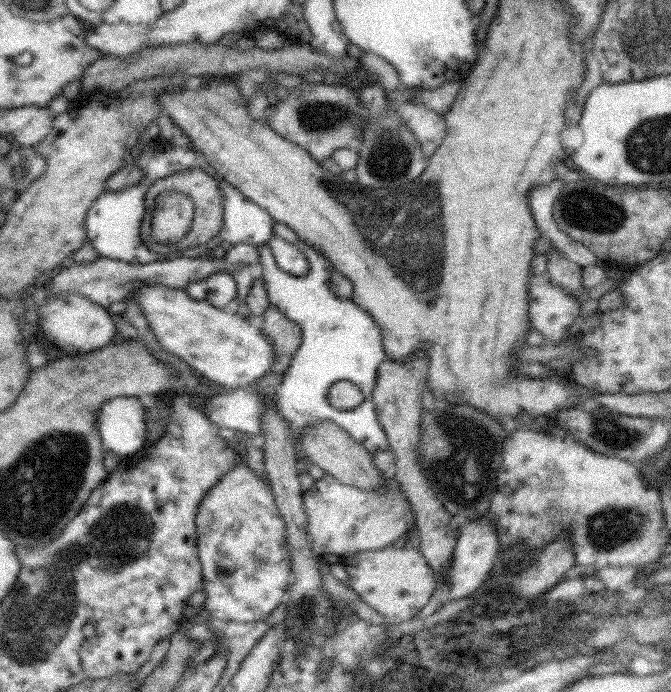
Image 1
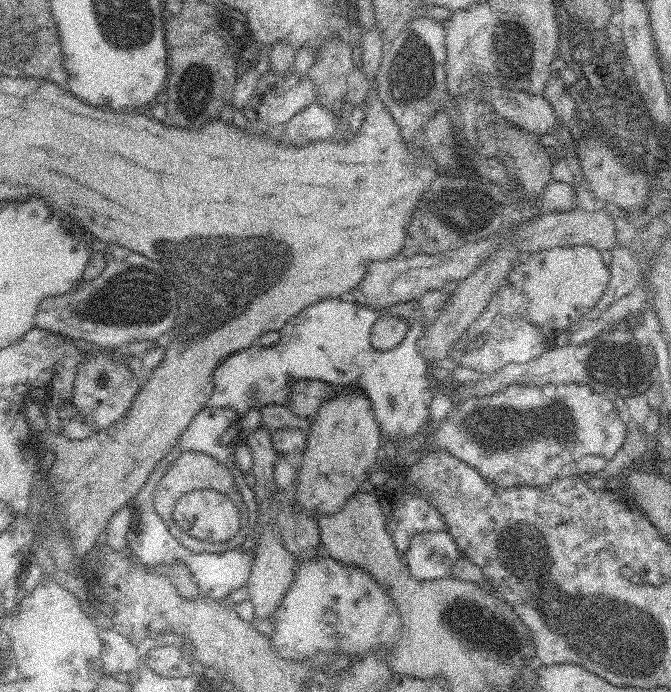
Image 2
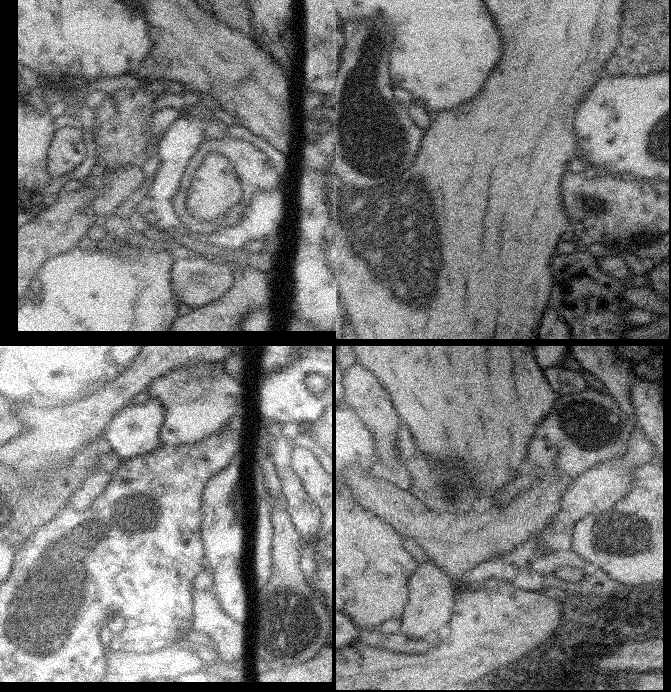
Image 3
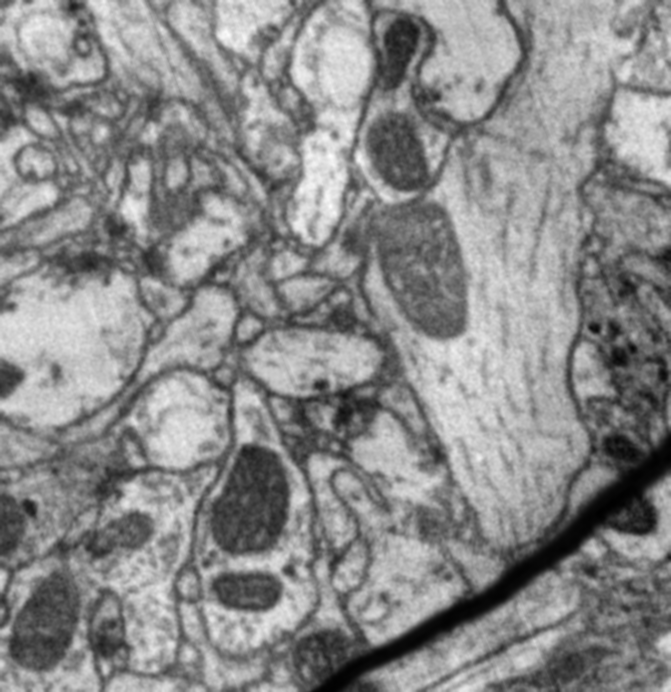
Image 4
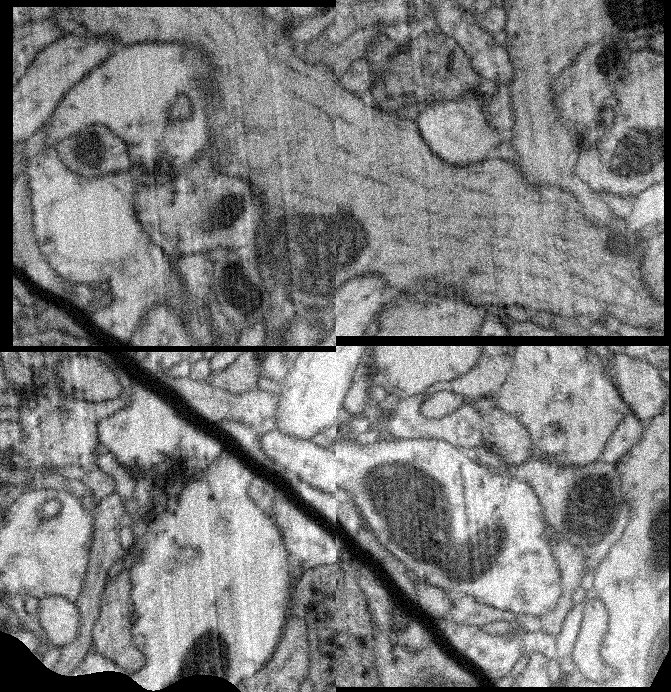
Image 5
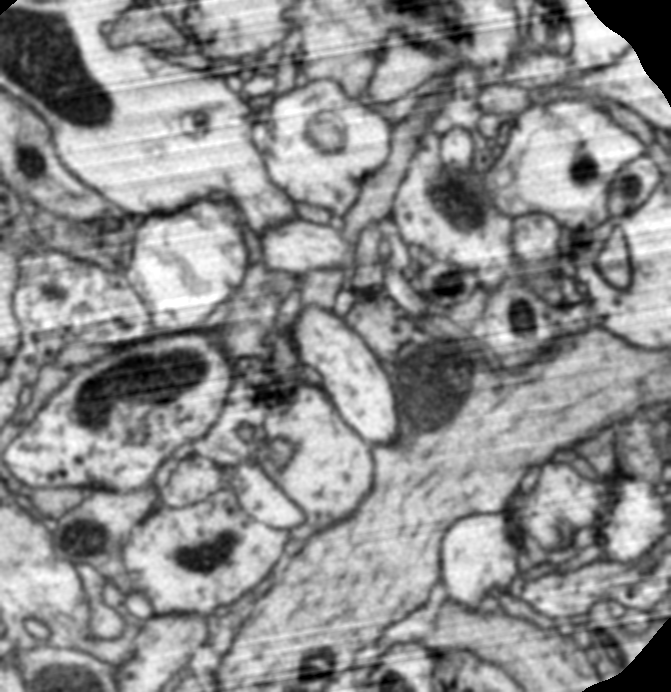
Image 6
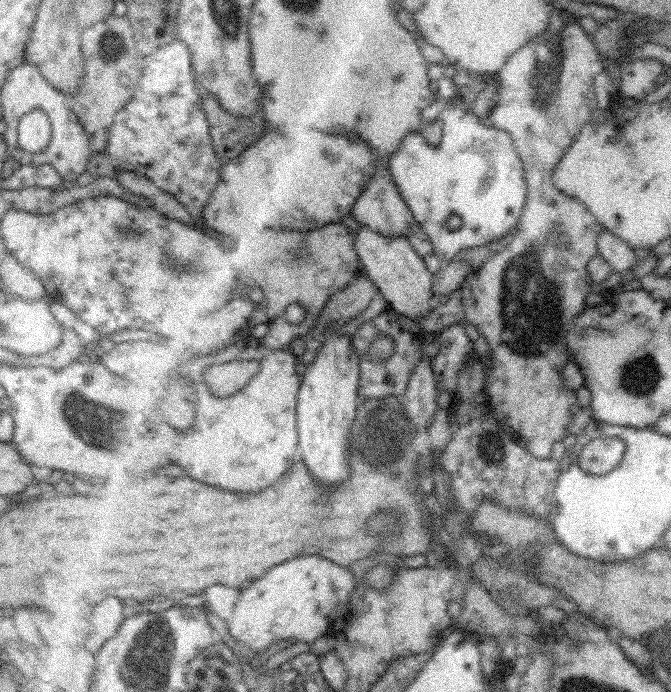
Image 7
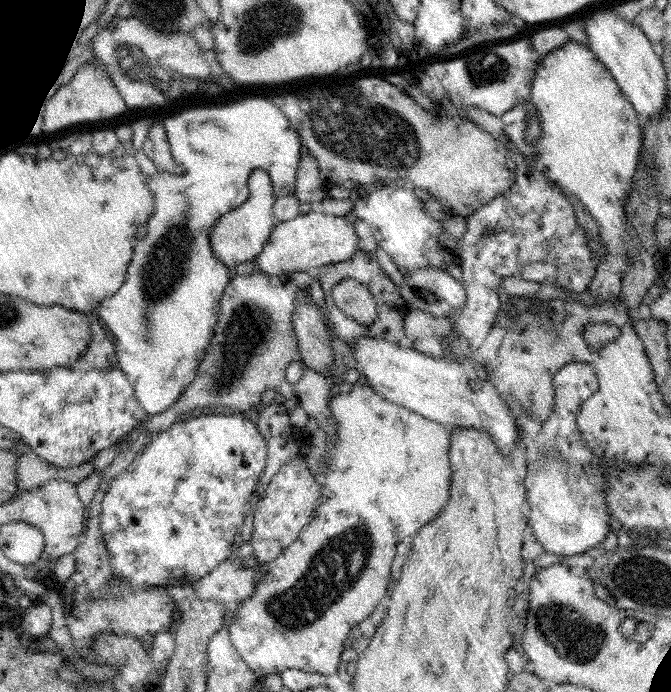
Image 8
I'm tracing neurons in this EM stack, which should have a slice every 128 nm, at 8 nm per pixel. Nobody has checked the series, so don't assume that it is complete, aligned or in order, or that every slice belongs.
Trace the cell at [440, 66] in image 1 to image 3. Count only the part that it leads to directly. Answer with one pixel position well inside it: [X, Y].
[446, 44]

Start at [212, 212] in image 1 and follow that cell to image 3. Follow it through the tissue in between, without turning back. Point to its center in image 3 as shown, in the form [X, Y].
[254, 173]

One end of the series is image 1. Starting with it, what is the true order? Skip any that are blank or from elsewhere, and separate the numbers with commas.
1, 2, 3, 4, 5, 6, 7, 8

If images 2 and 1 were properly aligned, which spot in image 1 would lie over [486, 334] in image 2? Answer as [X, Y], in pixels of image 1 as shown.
[343, 497]

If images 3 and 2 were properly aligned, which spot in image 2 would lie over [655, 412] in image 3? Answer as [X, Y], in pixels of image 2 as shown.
[395, 13]

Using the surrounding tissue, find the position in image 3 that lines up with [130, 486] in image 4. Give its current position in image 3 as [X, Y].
[131, 468]

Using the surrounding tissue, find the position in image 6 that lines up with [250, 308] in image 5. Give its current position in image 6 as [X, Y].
[420, 287]

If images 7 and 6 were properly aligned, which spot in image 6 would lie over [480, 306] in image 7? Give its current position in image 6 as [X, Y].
[420, 227]

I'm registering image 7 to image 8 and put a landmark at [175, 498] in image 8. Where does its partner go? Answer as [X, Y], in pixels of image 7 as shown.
[128, 260]

